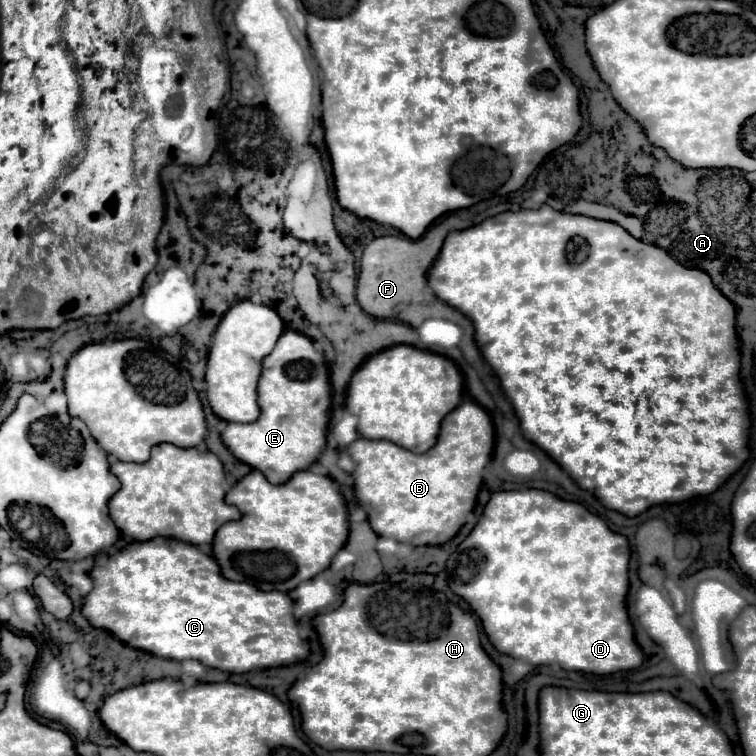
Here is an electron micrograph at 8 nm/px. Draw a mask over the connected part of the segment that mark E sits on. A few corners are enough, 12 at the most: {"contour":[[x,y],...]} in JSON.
{"contour":[[286,329],[262,359],[236,459],[284,483],[326,443],[328,363]]}

